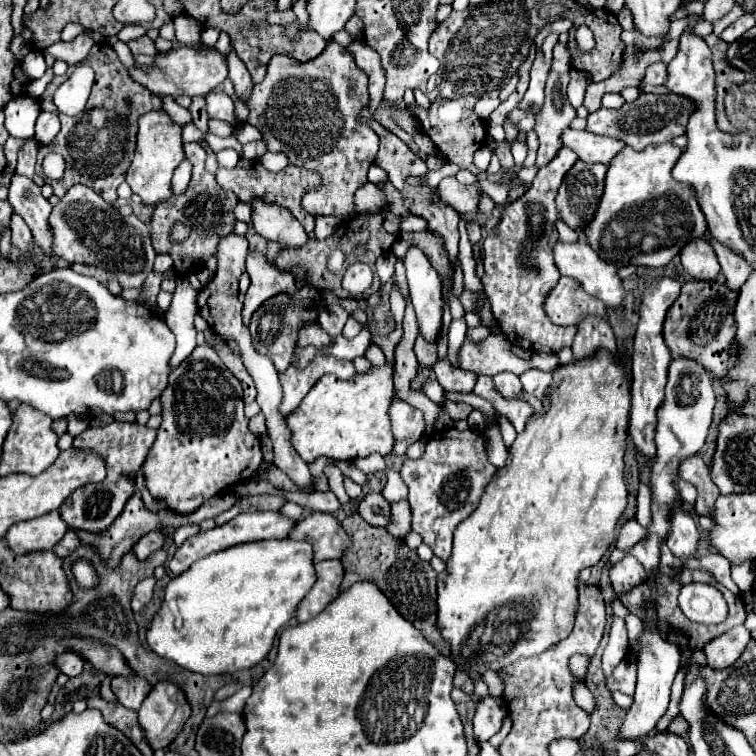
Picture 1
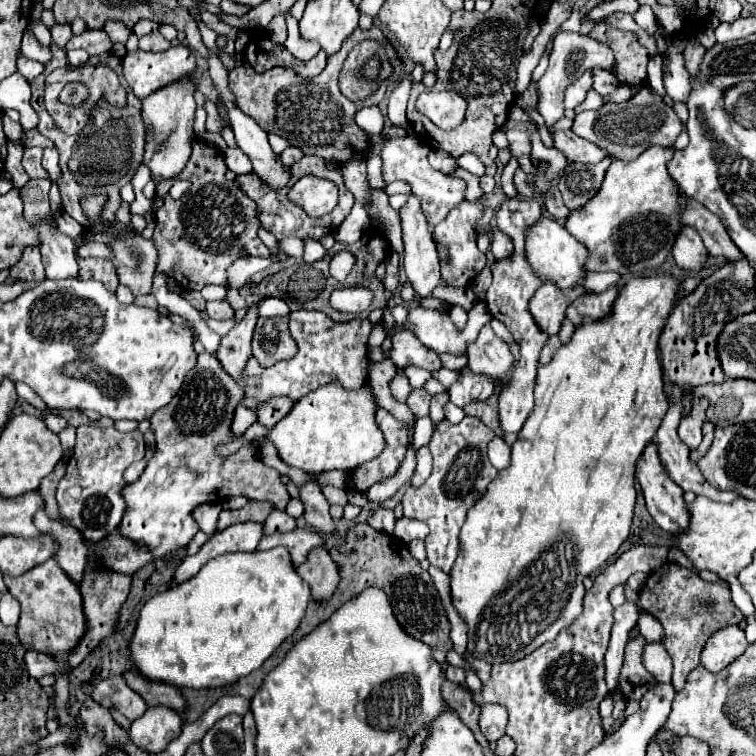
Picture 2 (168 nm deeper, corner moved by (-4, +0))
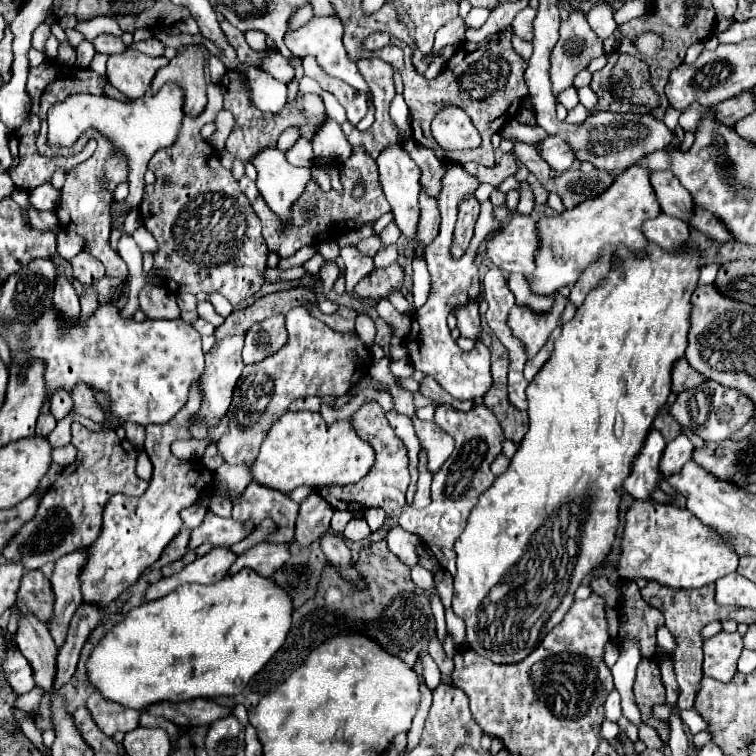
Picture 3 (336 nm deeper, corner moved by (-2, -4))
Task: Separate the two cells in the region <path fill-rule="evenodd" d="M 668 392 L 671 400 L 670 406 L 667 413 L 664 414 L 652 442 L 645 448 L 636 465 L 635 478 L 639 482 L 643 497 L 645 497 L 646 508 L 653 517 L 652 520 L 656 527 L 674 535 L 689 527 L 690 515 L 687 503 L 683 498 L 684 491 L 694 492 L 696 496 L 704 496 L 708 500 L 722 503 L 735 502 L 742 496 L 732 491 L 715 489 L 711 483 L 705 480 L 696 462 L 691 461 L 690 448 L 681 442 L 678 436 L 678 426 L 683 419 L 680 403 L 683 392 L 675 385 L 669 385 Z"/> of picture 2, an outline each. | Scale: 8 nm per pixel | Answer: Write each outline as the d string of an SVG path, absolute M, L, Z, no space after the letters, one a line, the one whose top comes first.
M669 385L668 392L671 400L670 406L667 413L664 414L655 436L652 438L652 442L656 442L660 461L663 463L663 468L666 470L668 477L671 478L671 481L676 482L684 491L694 492L696 496L704 496L708 500L722 503L732 503L735 500L739 500L742 497L739 493L718 490L711 486L711 483L707 482L705 477L703 477L703 473L696 462L691 461L690 448L684 442L681 442L678 436L678 426L681 423L681 419L683 419L680 403L683 392L675 385Z
M650 442L643 451L636 465L635 478L639 482L643 497L645 497L646 508L650 516L653 517L652 520L654 520L656 527L660 527L672 535L689 527L690 515L687 510L687 503L683 498L684 490L668 477L663 468L663 463L660 461L656 442Z

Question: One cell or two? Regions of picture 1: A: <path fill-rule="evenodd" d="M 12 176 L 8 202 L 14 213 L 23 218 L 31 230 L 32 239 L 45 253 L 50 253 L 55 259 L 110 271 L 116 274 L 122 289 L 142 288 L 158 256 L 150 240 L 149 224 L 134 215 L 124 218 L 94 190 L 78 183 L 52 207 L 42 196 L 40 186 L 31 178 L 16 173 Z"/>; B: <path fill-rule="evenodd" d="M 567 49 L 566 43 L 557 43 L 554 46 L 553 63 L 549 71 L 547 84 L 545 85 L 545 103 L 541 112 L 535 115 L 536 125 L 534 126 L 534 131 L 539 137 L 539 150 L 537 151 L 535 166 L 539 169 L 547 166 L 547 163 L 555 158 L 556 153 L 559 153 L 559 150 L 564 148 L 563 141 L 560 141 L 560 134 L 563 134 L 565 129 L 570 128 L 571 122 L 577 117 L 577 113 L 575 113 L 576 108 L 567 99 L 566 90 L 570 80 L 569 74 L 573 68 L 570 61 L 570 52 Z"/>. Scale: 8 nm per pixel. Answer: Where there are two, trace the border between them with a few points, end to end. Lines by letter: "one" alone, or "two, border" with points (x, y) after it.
A: two, border (52, 207), (48, 219), (52, 239), (50, 245), (51, 253)
B: one

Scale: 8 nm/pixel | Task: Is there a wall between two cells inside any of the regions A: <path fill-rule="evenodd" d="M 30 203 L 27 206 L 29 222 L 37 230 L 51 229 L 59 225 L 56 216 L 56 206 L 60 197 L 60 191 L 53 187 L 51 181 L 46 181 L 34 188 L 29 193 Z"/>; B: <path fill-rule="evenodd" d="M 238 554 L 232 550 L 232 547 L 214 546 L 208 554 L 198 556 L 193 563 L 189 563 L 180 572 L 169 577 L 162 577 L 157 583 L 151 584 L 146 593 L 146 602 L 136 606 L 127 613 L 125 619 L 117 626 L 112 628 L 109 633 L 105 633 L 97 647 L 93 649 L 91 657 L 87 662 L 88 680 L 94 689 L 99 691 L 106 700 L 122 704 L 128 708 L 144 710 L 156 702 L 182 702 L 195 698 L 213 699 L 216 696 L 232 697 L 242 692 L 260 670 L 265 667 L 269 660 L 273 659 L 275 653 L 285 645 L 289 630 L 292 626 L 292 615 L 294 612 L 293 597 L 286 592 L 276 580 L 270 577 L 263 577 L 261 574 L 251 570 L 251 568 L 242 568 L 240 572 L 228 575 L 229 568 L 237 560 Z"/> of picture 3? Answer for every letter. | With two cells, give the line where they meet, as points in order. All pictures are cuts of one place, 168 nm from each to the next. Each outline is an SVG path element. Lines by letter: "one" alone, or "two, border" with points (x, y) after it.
A: two, border (30, 202), (37, 210), (53, 210)
B: two, border (227, 575), (213, 583), (187, 582), (179, 585), (170, 593), (146, 601)

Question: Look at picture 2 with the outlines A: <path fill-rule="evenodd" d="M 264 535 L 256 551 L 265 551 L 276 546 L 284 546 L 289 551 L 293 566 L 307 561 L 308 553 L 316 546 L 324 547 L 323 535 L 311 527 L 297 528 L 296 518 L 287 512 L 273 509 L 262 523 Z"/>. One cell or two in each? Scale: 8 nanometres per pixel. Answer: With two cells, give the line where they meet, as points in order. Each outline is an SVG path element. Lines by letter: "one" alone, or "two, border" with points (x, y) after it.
A: two, border (295, 526), (288, 531), (264, 535)

